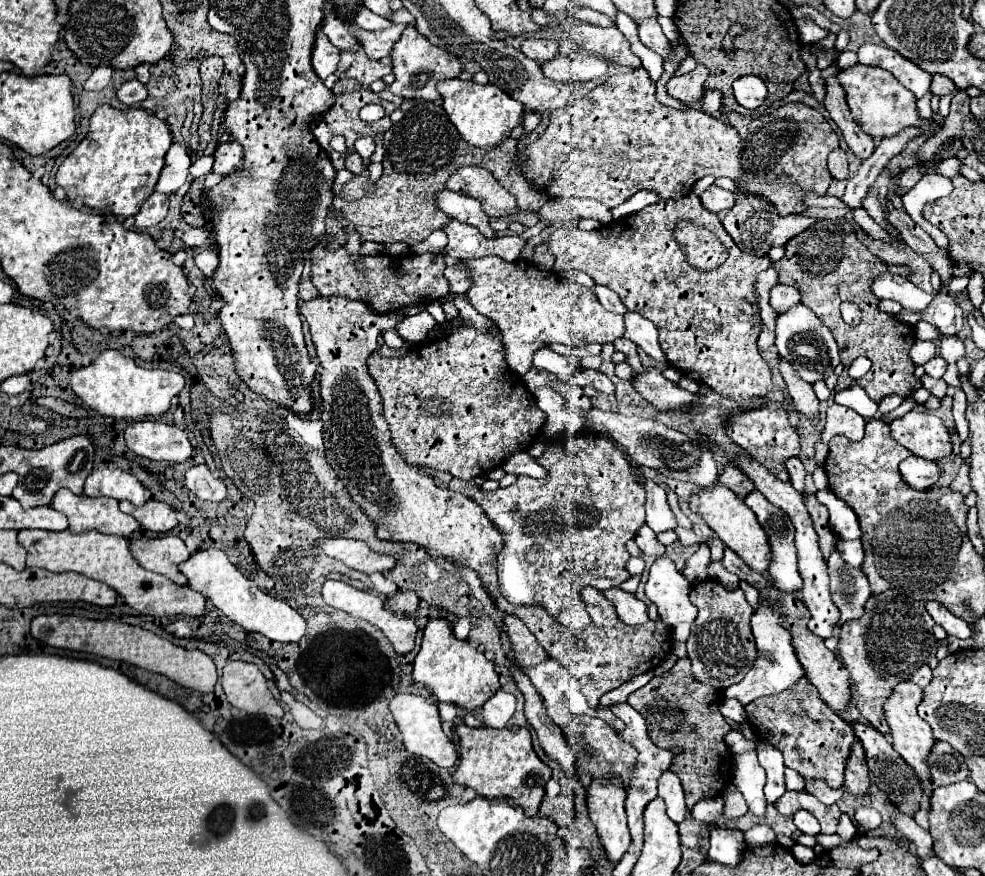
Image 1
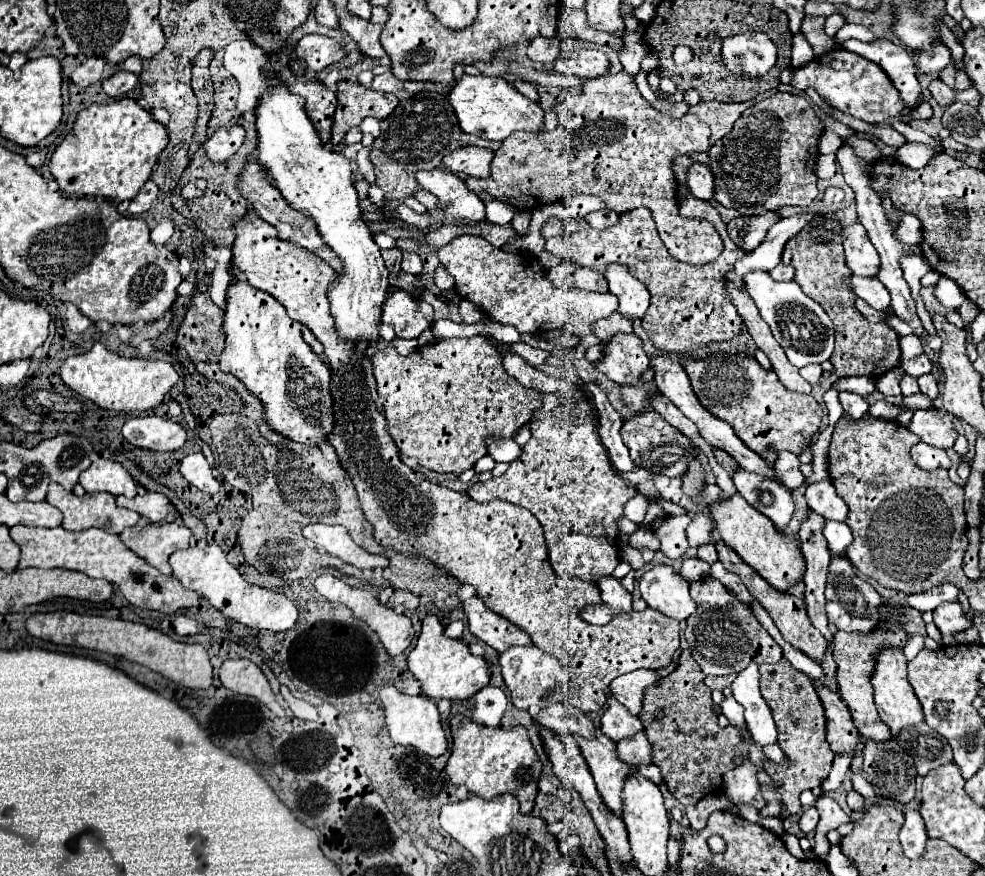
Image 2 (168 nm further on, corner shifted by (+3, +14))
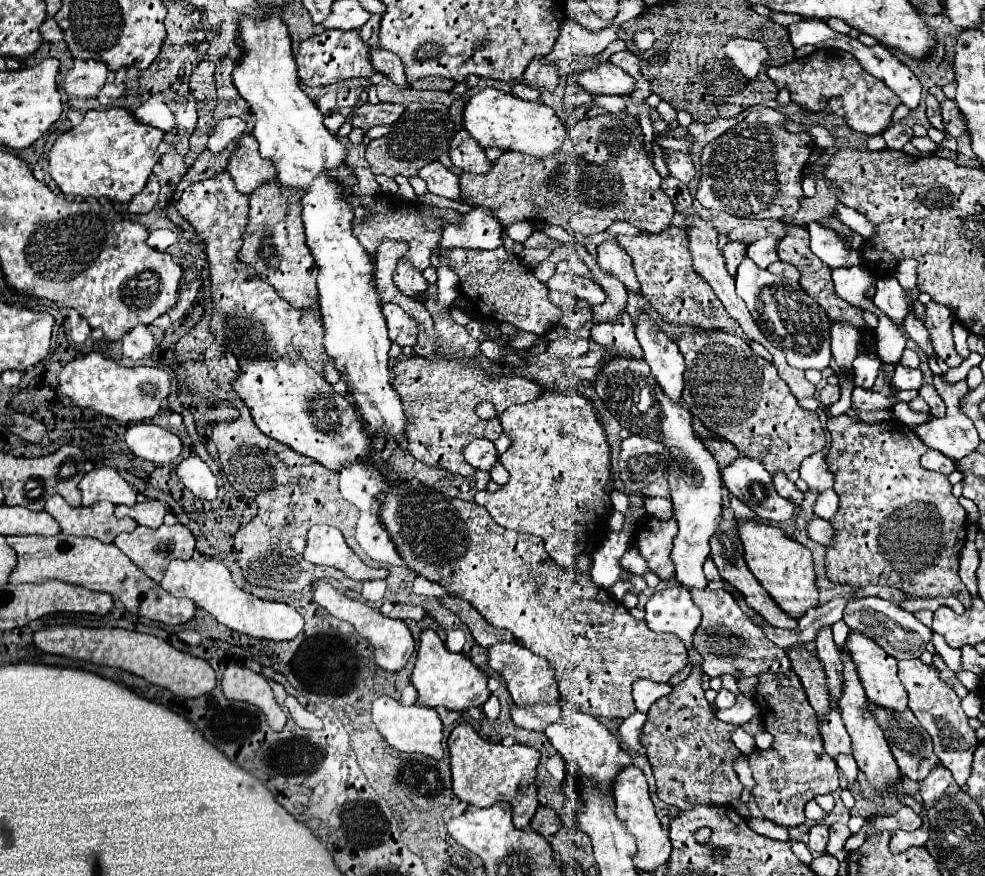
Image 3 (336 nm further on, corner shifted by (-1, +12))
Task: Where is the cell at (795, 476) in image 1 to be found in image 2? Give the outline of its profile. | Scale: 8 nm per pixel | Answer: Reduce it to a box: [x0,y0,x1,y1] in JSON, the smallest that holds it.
[774,452,804,490]

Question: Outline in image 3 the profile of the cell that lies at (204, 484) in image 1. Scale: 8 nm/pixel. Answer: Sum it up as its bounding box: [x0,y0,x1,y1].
[176,456,218,500]

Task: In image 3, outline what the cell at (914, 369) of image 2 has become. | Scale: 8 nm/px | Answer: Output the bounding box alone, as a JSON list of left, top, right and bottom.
[892,364,924,392]

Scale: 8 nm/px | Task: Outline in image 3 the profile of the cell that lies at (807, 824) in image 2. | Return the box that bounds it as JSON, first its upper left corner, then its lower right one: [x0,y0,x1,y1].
[808,824,828,852]

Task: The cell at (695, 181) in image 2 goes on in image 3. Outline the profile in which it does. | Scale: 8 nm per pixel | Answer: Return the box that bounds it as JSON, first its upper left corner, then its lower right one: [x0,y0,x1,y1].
[666,150,698,184]

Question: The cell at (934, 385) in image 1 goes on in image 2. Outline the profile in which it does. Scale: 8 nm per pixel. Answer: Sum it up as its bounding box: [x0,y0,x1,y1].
[918,374,938,400]

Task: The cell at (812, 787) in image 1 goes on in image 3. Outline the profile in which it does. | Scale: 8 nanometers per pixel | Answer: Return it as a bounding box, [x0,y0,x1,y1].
[818,710,852,758]

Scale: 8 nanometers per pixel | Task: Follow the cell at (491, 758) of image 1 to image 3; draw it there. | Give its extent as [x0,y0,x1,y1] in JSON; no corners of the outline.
[450,722,540,828]

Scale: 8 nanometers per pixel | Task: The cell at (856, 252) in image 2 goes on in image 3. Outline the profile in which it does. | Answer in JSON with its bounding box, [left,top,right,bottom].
[808,222,864,268]

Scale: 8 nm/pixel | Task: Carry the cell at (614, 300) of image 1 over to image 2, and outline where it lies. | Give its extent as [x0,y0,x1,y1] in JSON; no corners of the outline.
[572,266,608,292]

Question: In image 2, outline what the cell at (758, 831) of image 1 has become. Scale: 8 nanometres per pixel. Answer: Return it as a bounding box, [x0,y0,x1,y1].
[760,658,834,818]

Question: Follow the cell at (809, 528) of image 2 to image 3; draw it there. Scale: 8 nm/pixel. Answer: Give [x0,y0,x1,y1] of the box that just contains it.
[816,626,842,702]

